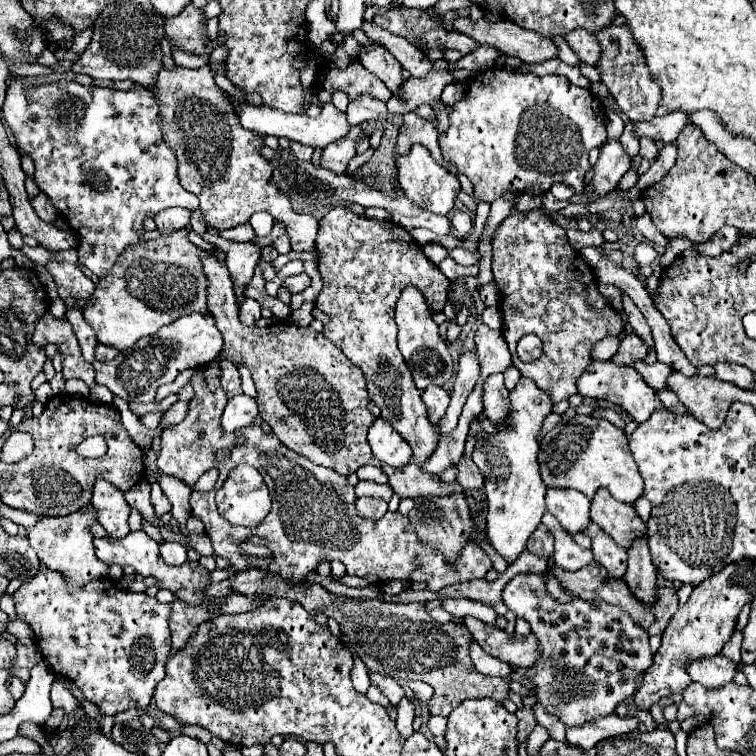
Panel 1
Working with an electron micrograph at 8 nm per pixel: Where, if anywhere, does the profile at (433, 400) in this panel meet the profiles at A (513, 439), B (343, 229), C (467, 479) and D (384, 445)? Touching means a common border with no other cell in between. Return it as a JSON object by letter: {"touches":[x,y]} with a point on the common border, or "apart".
{"A":"apart","B":{"touches":[426,410]},"C":"apart","D":"apart"}

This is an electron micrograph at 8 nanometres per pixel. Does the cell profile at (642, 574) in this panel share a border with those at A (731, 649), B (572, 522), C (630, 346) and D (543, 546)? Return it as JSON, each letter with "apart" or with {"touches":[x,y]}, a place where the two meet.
{"A":"apart","B":"apart","C":"apart","D":"apart"}

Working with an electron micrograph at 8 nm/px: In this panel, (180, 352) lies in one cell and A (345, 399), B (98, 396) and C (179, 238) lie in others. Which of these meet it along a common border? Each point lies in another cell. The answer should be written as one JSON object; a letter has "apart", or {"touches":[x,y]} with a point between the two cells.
{"A":{"touches":[218,328]},"B":{"touches":[107,388]},"C":{"touches":[176,319]}}

